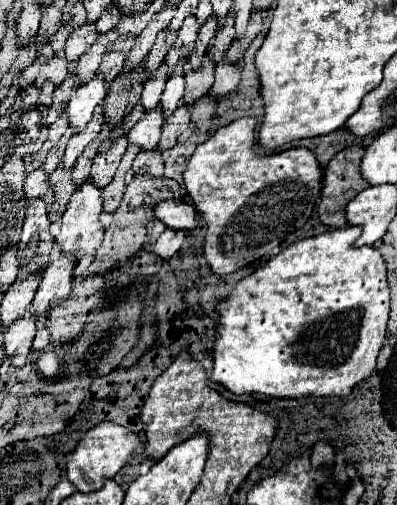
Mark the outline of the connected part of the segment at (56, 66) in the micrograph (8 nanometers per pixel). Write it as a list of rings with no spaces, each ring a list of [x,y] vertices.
[[[60,51],[40,67],[40,77],[38,79],[60,85],[66,79],[66,75],[68,75],[68,61],[66,61],[64,51]]]

